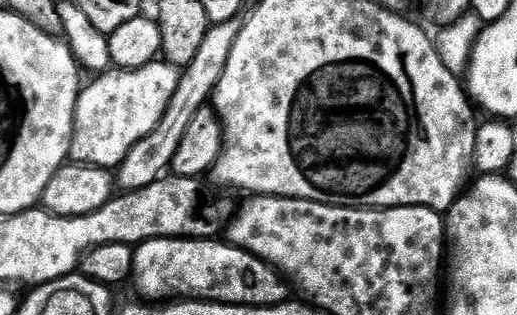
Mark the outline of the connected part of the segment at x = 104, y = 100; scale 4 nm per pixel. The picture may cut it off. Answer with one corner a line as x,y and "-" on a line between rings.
158,59
138,69
113,67
92,80
86,89
84,86
78,92
67,153
73,156
70,158
74,162
83,165
113,167
135,144
162,124
165,109
180,81
179,69
164,59

